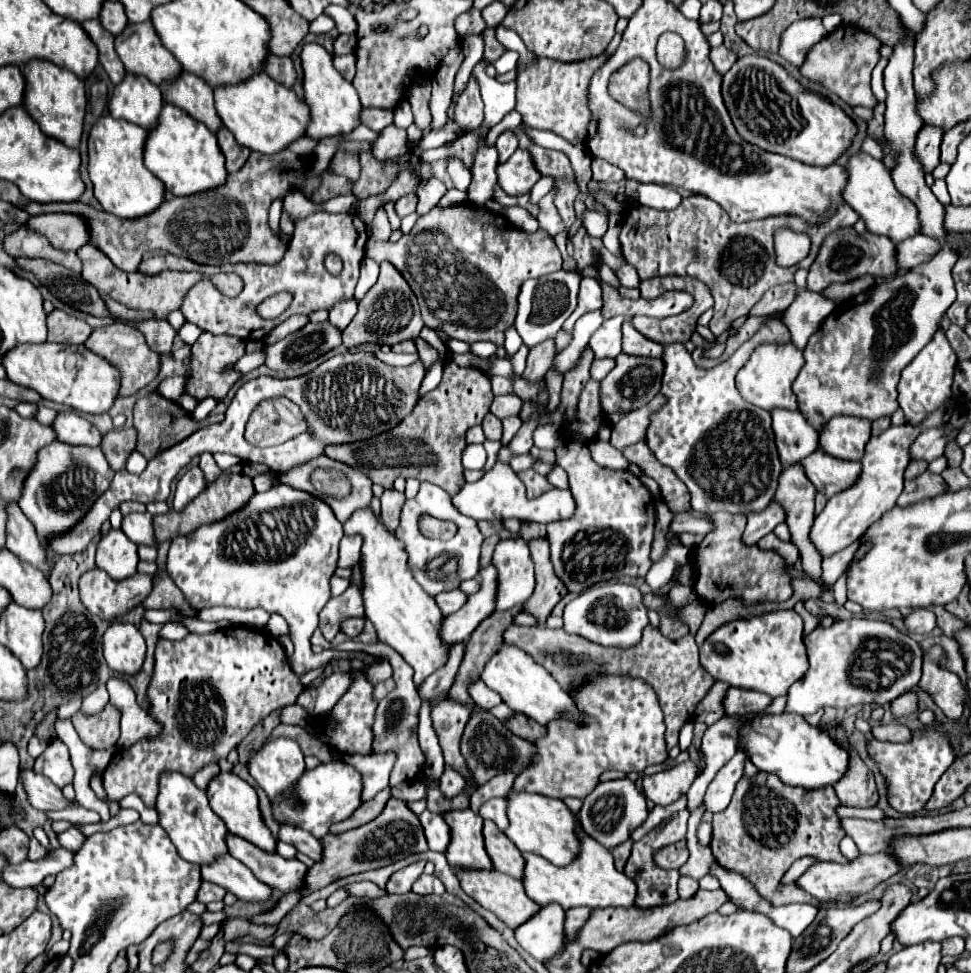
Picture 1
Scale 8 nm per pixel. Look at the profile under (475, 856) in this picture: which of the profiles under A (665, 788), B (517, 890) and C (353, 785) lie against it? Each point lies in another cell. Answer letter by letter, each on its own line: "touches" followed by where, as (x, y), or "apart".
A: apart
B: touches (472, 868)
C: apart

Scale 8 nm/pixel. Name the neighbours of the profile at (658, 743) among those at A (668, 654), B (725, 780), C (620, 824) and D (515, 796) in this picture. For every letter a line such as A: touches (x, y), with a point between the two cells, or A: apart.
A: touches (643, 681)
B: apart
C: touches (590, 791)
D: touches (538, 793)

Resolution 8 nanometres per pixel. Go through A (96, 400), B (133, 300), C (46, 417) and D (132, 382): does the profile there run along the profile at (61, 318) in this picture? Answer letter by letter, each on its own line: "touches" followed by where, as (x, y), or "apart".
A: touches (60, 342)
B: apart
C: apart
D: touches (86, 337)

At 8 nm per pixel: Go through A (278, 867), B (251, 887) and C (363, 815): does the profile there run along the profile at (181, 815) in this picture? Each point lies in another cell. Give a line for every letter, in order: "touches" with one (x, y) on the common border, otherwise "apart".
A: touches (226, 843)
B: touches (214, 860)
C: apart

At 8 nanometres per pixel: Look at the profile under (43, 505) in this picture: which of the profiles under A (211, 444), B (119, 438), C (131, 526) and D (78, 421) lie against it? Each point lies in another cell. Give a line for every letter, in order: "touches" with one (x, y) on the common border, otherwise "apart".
A: touches (82, 518)
B: touches (105, 458)
C: apart
D: touches (76, 445)

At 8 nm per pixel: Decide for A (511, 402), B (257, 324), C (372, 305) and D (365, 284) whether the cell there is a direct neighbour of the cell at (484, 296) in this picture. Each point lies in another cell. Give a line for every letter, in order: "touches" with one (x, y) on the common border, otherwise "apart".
A: apart
B: touches (365, 247)
C: touches (409, 287)
D: touches (372, 259)

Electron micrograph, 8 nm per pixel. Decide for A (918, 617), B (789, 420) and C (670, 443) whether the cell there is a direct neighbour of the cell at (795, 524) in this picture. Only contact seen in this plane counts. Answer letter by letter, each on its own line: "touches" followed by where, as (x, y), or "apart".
A: apart
B: touches (792, 465)
C: touches (777, 485)

